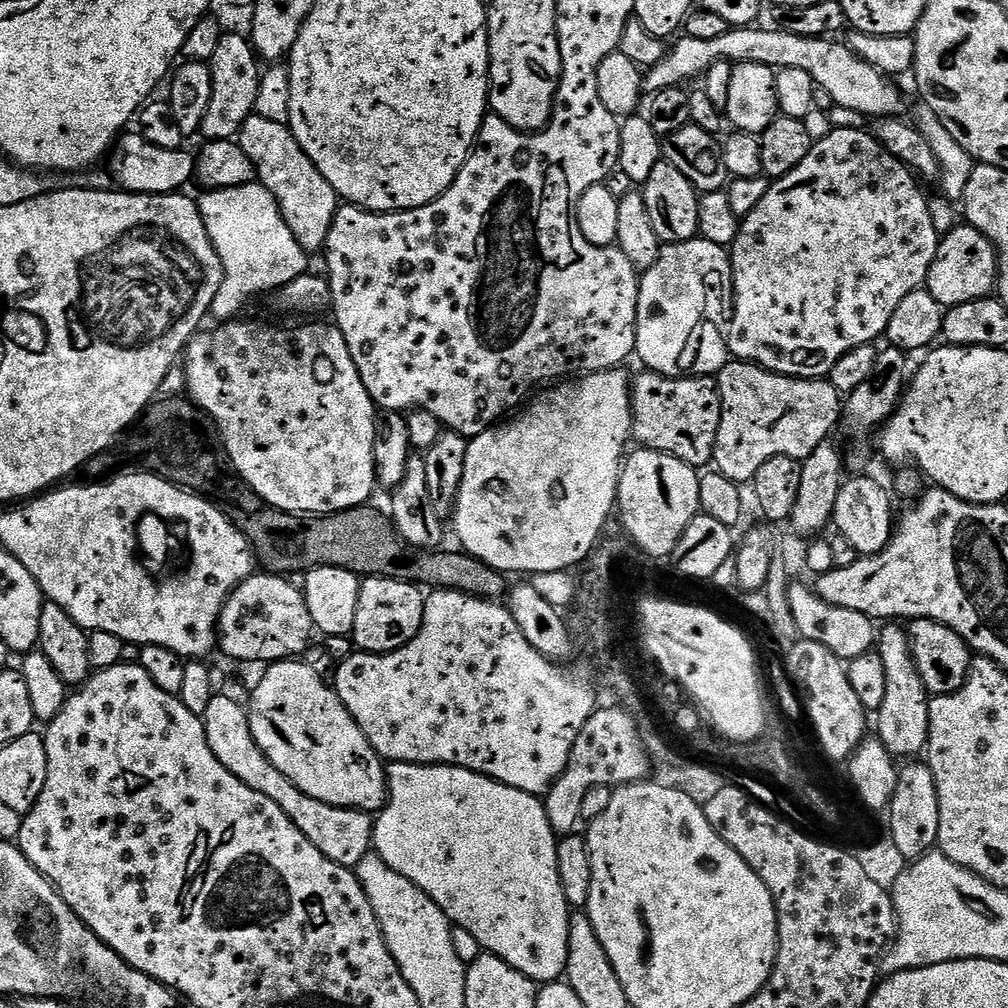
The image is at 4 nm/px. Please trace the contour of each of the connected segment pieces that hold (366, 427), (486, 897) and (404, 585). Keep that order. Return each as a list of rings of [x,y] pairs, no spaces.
[[[236,318],[231,322],[224,322],[219,326],[212,326],[216,328],[210,329],[209,332],[207,332],[207,330],[197,332],[196,335],[192,337],[192,341],[188,343],[188,347],[184,349],[184,355],[182,357],[182,367],[187,380],[187,395],[191,397],[201,412],[204,412],[209,418],[216,421],[216,430],[219,439],[222,441],[223,451],[226,453],[232,467],[235,468],[237,476],[246,481],[247,484],[263,498],[265,504],[270,505],[272,508],[282,510],[283,512],[298,512],[310,516],[329,516],[331,512],[345,512],[351,508],[365,507],[365,505],[371,501],[368,499],[371,498],[372,491],[378,488],[374,460],[375,422],[378,409],[370,398],[370,394],[366,390],[366,386],[358,374],[358,366],[354,366],[354,358],[350,358],[350,350],[346,346],[346,338],[342,338],[340,329],[332,322],[328,322],[328,324],[304,324],[301,328],[271,328],[268,324],[251,324],[250,321],[244,319],[245,318]]]
[[[394,764],[386,768],[388,774],[388,802],[380,809],[374,820],[372,842],[375,855],[390,866],[402,878],[410,878],[418,890],[422,890],[435,902],[452,921],[455,927],[470,930],[474,938],[478,938],[481,949],[485,953],[502,958],[514,970],[526,974],[541,985],[559,981],[564,976],[566,954],[568,953],[568,918],[570,909],[562,894],[562,882],[558,878],[557,834],[550,826],[550,818],[546,818],[543,799],[531,796],[522,790],[514,790],[514,786],[506,786],[497,780],[491,780],[477,772],[465,768],[453,768],[451,764]]]
[[[381,576],[361,579],[358,615],[354,617],[351,639],[361,652],[396,652],[418,634],[424,617],[426,596],[417,585],[407,580],[391,580]]]

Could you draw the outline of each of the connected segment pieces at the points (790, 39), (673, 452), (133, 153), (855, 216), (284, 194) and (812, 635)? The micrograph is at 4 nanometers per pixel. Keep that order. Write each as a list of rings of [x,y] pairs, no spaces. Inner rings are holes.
[[[774,26],[760,28],[729,27],[726,34],[719,38],[694,38],[687,34],[669,47],[668,52],[658,62],[658,66],[647,69],[644,78],[645,93],[651,94],[663,88],[679,88],[687,85],[687,80],[703,77],[720,60],[727,60],[733,65],[746,62],[758,62],[762,66],[770,66],[777,70],[793,68],[806,70],[810,78],[814,78],[817,89],[830,94],[833,105],[840,108],[861,108],[864,112],[880,112],[881,117],[896,118],[904,108],[904,96],[895,88],[893,81],[878,71],[870,62],[866,62],[858,53],[852,51],[844,42],[833,42],[825,38],[802,38],[798,34],[779,32]],[[680,40],[680,41],[679,41]],[[840,43],[840,44],[836,44]]]
[[[641,371],[641,376],[631,381],[632,436],[640,439],[643,447],[656,452],[665,452],[692,468],[704,470],[713,463],[716,454],[716,439],[720,425],[720,390],[711,376],[659,376],[656,372]]]
[[[128,130],[117,139],[106,156],[106,171],[115,183],[125,192],[137,196],[171,196],[179,193],[189,183],[193,183],[196,174],[196,157],[184,148],[162,150],[146,142],[139,131]]]
[[[833,127],[831,133],[821,140],[813,143],[810,154],[806,154],[806,158],[802,158],[802,162],[798,162],[798,166],[794,170],[790,170],[790,174],[773,179],[768,186],[766,198],[762,198],[762,202],[758,202],[758,206],[754,206],[754,210],[749,216],[743,217],[740,225],[740,233],[738,238],[730,245],[730,255],[732,257],[732,287],[734,289],[734,315],[726,329],[728,334],[728,351],[737,361],[747,362],[749,364],[757,364],[758,367],[764,368],[767,372],[777,372],[779,376],[796,376],[800,380],[819,380],[827,377],[832,367],[838,362],[848,351],[861,347],[864,344],[872,344],[876,342],[880,336],[883,337],[887,333],[890,326],[890,318],[894,318],[894,310],[898,310],[898,302],[902,302],[902,298],[906,298],[906,294],[917,291],[927,281],[928,271],[934,262],[934,254],[940,245],[941,235],[935,232],[934,222],[931,221],[930,210],[928,209],[929,197],[924,196],[924,192],[919,188],[917,177],[912,169],[898,158],[894,158],[894,154],[890,154],[884,147],[878,143],[875,135],[871,131],[863,132],[860,128],[840,128]]]
[[[254,114],[246,118],[238,142],[242,150],[246,150],[246,158],[254,162],[257,181],[270,190],[270,194],[274,194],[282,216],[286,218],[286,226],[290,226],[290,234],[298,238],[298,246],[302,246],[309,254],[319,253],[336,217],[338,197],[330,182],[322,178],[318,166],[310,162],[306,150],[302,150],[291,128],[282,122],[272,122]]]
[[[798,582],[789,585],[788,594],[794,621],[797,622],[797,630],[803,639],[826,646],[826,650],[830,650],[838,659],[845,662],[873,651],[878,640],[878,628],[869,616],[858,614],[858,610],[834,606],[823,600],[809,585],[807,588]]]

